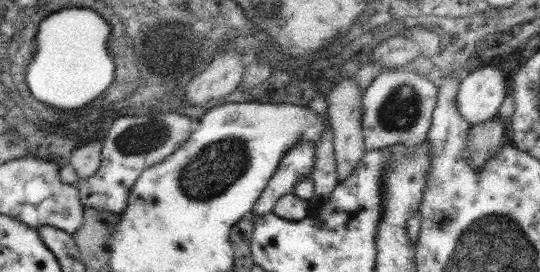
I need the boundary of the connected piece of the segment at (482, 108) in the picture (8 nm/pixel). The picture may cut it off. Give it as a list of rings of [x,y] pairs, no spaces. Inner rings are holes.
[[[484,66],[480,70],[470,72],[458,84],[454,104],[458,116],[466,124],[476,126],[498,116],[498,108],[502,106],[504,96],[508,96],[508,86],[504,84],[504,76],[500,74],[500,70]]]

